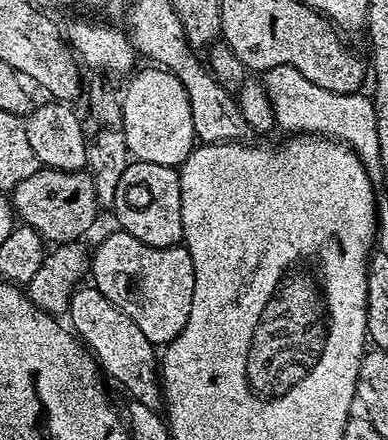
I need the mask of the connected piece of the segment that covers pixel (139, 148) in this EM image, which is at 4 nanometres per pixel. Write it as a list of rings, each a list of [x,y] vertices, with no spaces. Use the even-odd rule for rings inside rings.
[[[155,65],[140,70],[128,80],[122,93],[124,131],[129,154],[137,160],[181,166],[195,146],[191,103],[184,85],[171,71]]]

